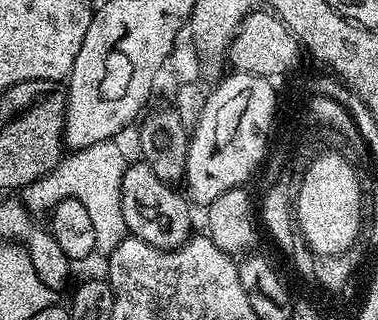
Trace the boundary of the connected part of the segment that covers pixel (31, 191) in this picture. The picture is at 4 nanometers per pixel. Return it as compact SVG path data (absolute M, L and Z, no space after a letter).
M105 139L96 145L88 145L67 154L62 162L44 177L40 177L32 185L21 188L20 198L34 213L49 212L61 199L80 201L91 214L92 225L96 228L95 250L99 254L102 252L103 255L109 255L128 235L120 202L120 188L127 166L128 158L126 159L118 141Z

